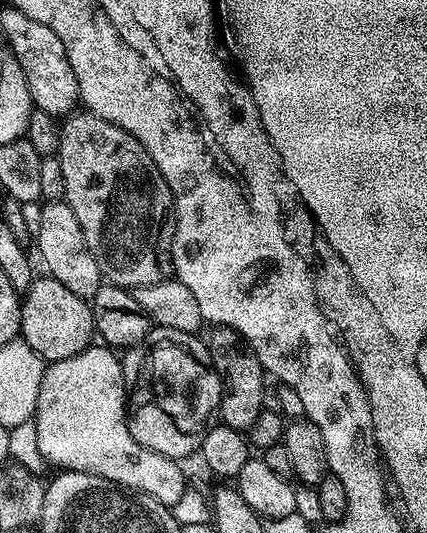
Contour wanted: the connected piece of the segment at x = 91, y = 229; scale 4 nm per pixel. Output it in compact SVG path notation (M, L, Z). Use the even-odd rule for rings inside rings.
M78 109L61 120L56 157L60 161L60 169L64 169L64 201L72 213L76 213L84 241L92 257L96 257L103 276L111 284L127 289L152 285L167 278L172 263L170 241L174 234L174 194L160 169L156 169L156 161L148 157L144 145L140 145L140 141L124 129L104 121L104 117L95 115L89 109Z

